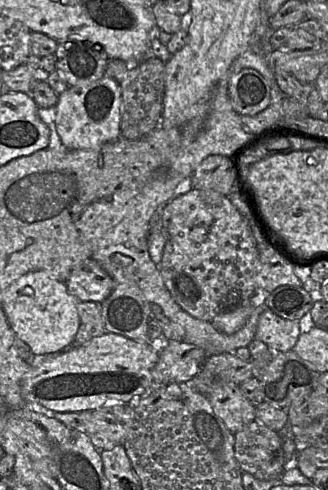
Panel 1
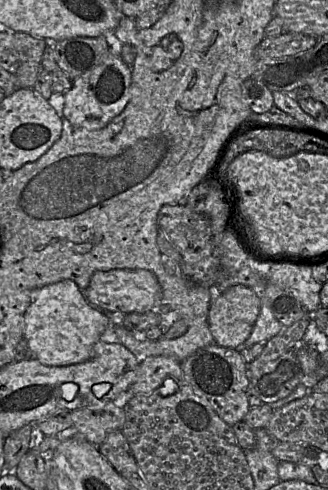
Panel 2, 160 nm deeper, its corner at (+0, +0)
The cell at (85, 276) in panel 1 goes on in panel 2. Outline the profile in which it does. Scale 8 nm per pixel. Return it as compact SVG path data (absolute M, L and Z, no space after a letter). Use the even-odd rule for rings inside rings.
M148 270L97 271L91 277L89 286L84 291L88 303L111 316L122 316L136 312L157 311L161 299L161 288L156 276Z

